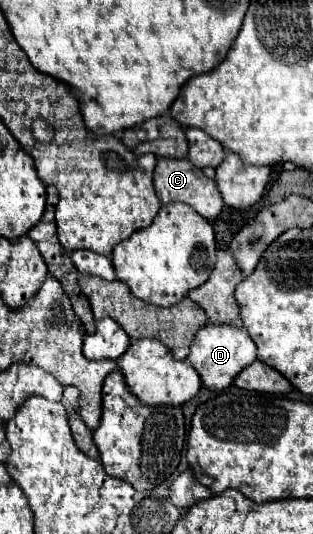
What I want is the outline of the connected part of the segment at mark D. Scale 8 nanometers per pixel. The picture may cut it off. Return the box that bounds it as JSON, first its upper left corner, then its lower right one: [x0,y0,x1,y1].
[187,324,257,390]

